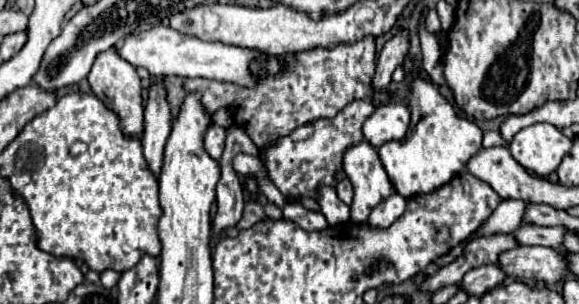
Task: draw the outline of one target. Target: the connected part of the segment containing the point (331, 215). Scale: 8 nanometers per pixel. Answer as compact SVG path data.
M333 187L321 189L317 201L319 201L321 211L323 211L323 215L325 215L325 219L327 219L329 225L337 225L337 223L349 221L349 205L345 205L345 203L337 197L337 193L335 193Z

